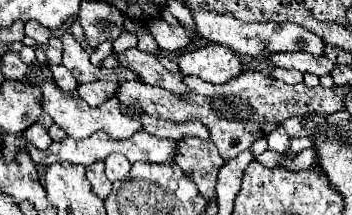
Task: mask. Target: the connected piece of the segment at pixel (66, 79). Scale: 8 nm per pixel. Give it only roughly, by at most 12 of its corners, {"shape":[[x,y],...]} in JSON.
{"shape":[[50,65],[58,87],[76,89],[78,81],[64,65]]}

